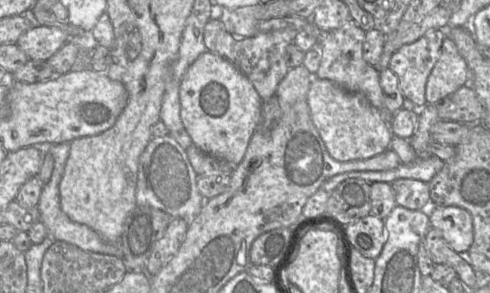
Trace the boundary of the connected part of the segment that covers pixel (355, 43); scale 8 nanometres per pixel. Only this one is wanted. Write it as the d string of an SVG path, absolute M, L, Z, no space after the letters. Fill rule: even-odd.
M352 19L341 27L321 35L321 62L314 77L327 79L352 92L363 94L370 103L386 117L384 93L380 85L378 70L368 64L363 57L366 32Z

